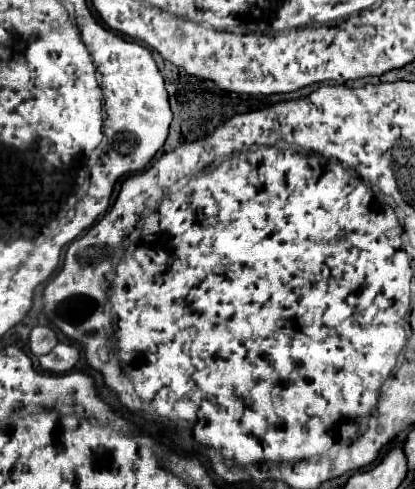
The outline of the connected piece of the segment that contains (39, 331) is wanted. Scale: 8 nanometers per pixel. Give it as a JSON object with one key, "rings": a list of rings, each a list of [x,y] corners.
{"rings":[[[37,326],[37,328],[33,328],[31,338],[29,338],[29,346],[31,346],[31,352],[35,356],[49,354],[57,346],[57,342],[59,342],[57,330],[51,328],[51,326]]]}

